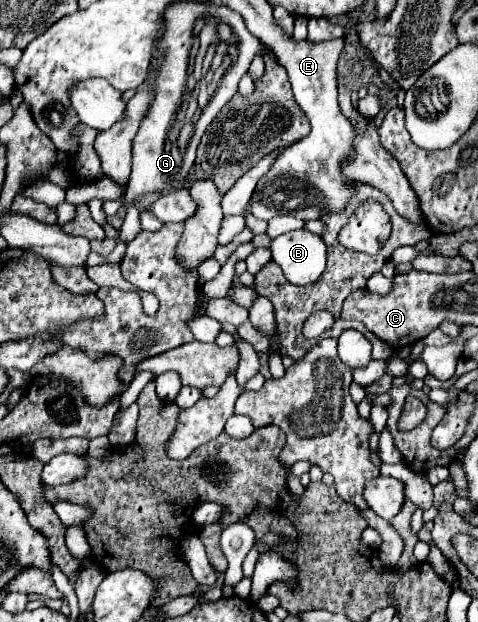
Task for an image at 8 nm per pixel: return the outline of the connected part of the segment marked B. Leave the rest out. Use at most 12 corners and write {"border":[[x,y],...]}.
{"border":[[304,228],[274,238],[274,262],[292,284],[326,268],[324,240]]}

